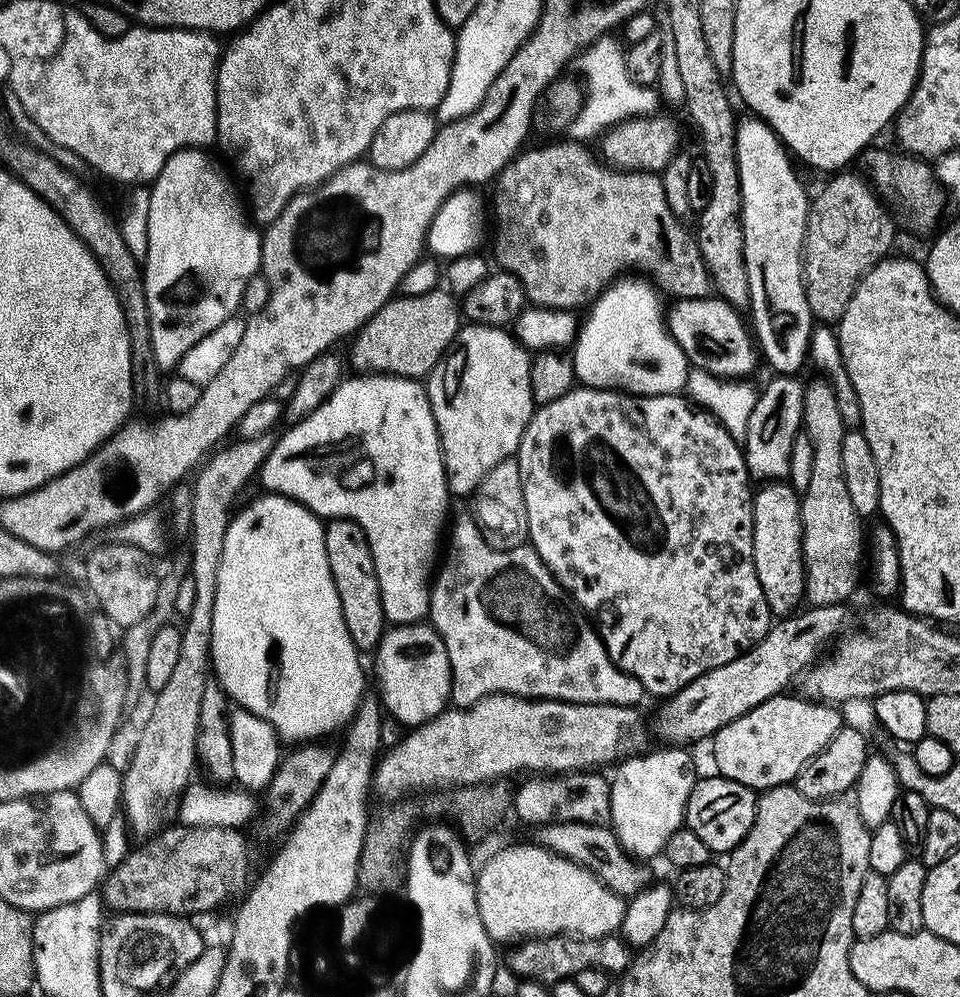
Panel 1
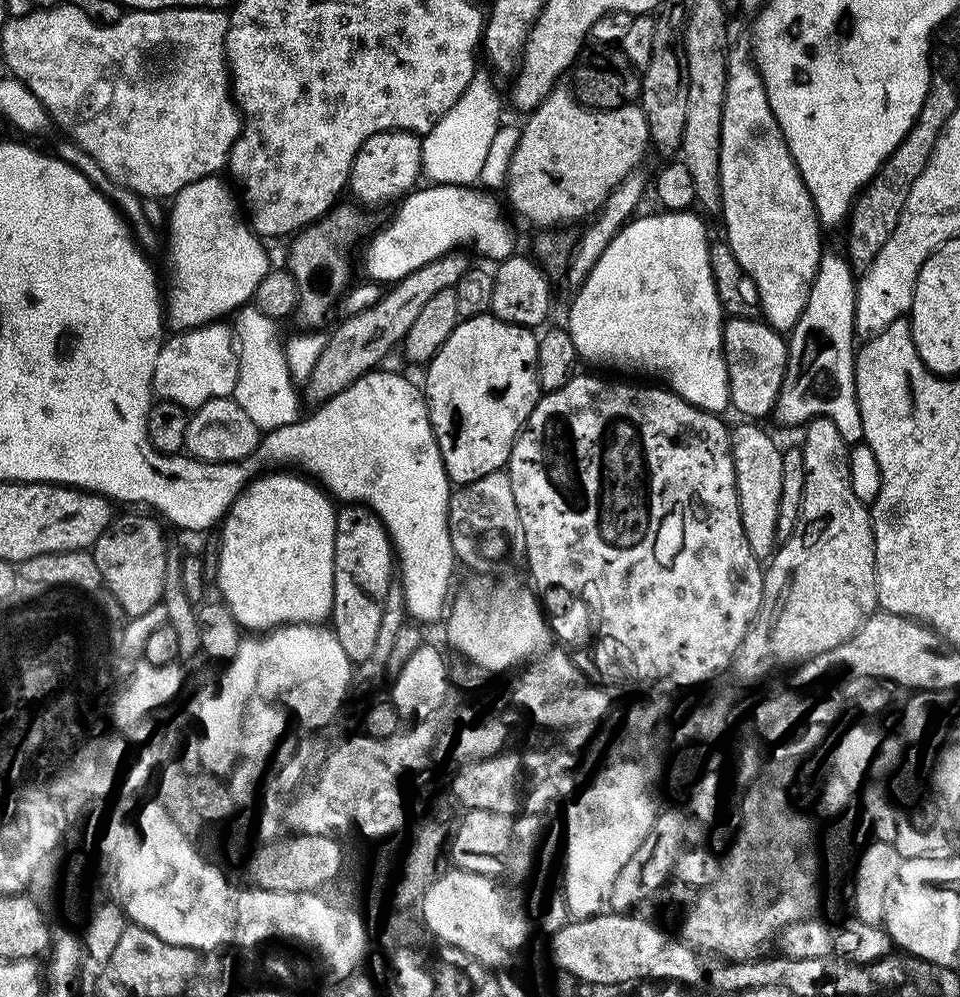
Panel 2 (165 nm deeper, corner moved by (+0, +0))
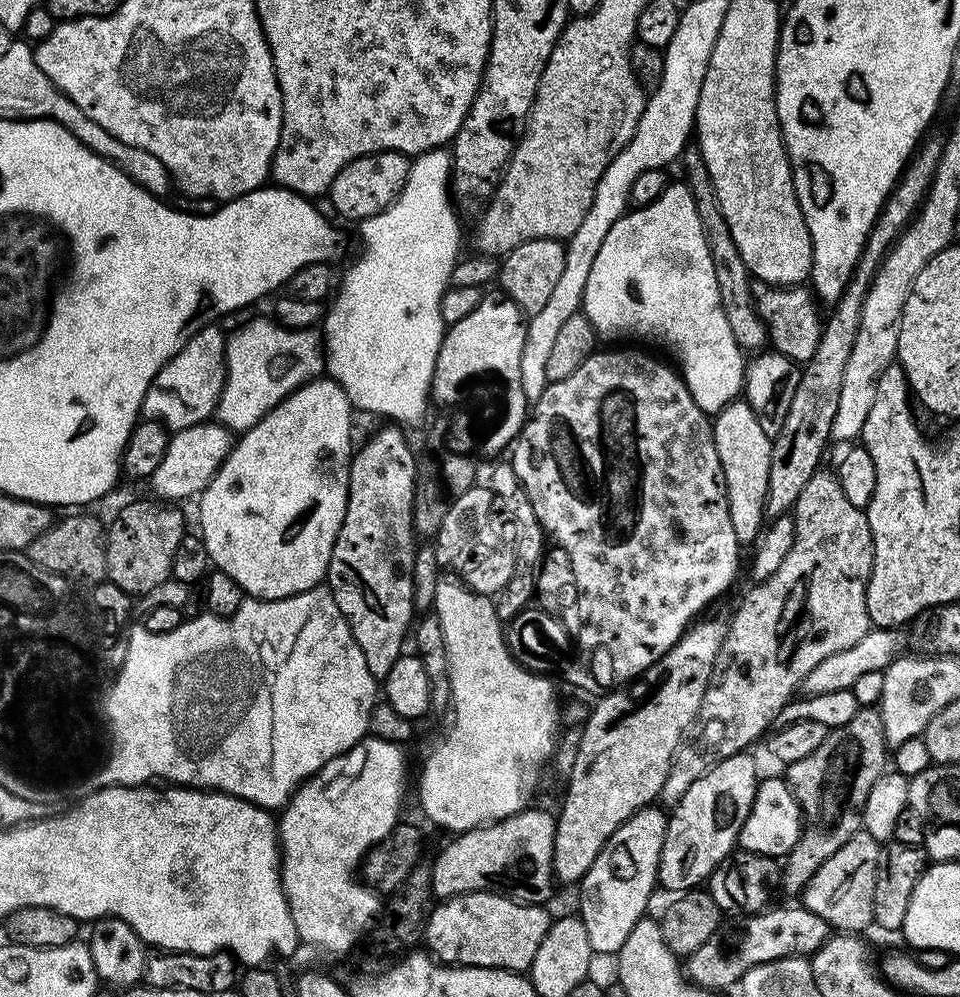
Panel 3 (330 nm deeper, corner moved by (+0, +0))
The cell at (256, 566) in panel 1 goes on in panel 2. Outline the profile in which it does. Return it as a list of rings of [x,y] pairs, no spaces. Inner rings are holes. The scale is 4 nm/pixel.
[[[272,470],[257,475],[232,503],[222,521],[220,565],[215,583],[220,586],[219,595],[241,629],[271,630],[282,624],[323,625],[331,617],[337,511],[333,497],[319,483],[288,470]]]

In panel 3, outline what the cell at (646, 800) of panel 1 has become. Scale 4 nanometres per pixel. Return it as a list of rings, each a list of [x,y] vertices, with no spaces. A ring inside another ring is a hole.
[[[660,806],[641,808],[604,843],[594,866],[578,885],[580,909],[578,915],[586,926],[590,946],[597,957],[615,957],[622,950],[630,930],[645,919],[651,892],[658,886],[660,855],[668,829],[668,816]]]

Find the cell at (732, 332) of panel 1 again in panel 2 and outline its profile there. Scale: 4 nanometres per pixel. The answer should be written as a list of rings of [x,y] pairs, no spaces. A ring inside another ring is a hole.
[[[728,318],[724,322],[724,357],[728,367],[731,407],[736,407],[744,418],[771,417],[788,365],[787,339],[763,319]]]

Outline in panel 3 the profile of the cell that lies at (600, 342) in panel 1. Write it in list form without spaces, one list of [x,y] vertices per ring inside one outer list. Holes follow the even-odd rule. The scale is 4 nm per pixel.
[[[669,183],[668,189],[653,204],[629,211],[618,222],[614,222],[614,226],[610,226],[610,234],[606,234],[606,242],[602,242],[602,246],[598,249],[594,266],[590,269],[590,278],[586,281],[582,311],[586,318],[590,318],[597,337],[604,339],[605,336],[608,340],[645,340],[648,344],[657,344],[658,347],[665,348],[673,356],[671,359],[680,375],[684,377],[684,384],[690,390],[694,402],[698,402],[698,406],[704,412],[715,414],[721,412],[727,404],[741,395],[746,356],[740,343],[734,338],[734,334],[730,334],[730,322],[726,322],[726,314],[722,310],[722,302],[718,294],[718,278],[714,278],[714,262],[710,262],[710,246],[706,246],[706,234],[698,218],[698,206],[694,206],[694,198],[690,194],[687,183],[679,183]]]

